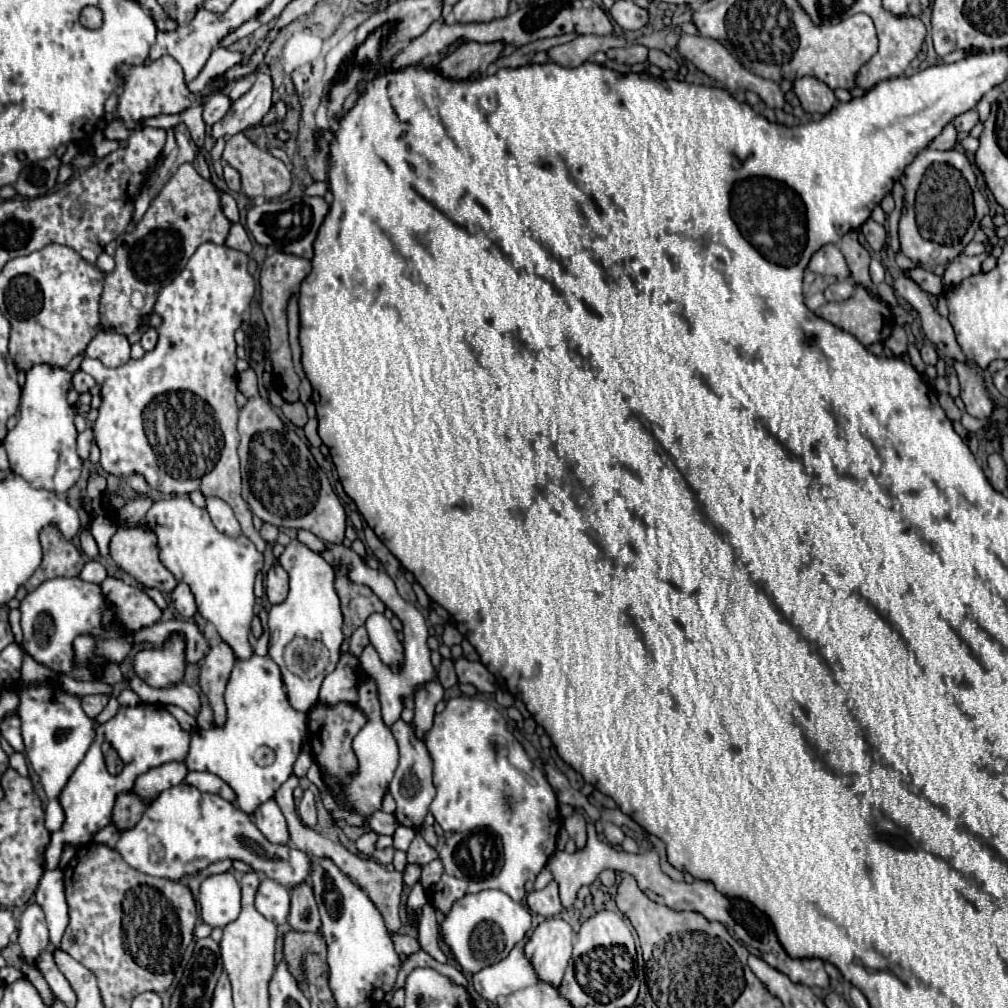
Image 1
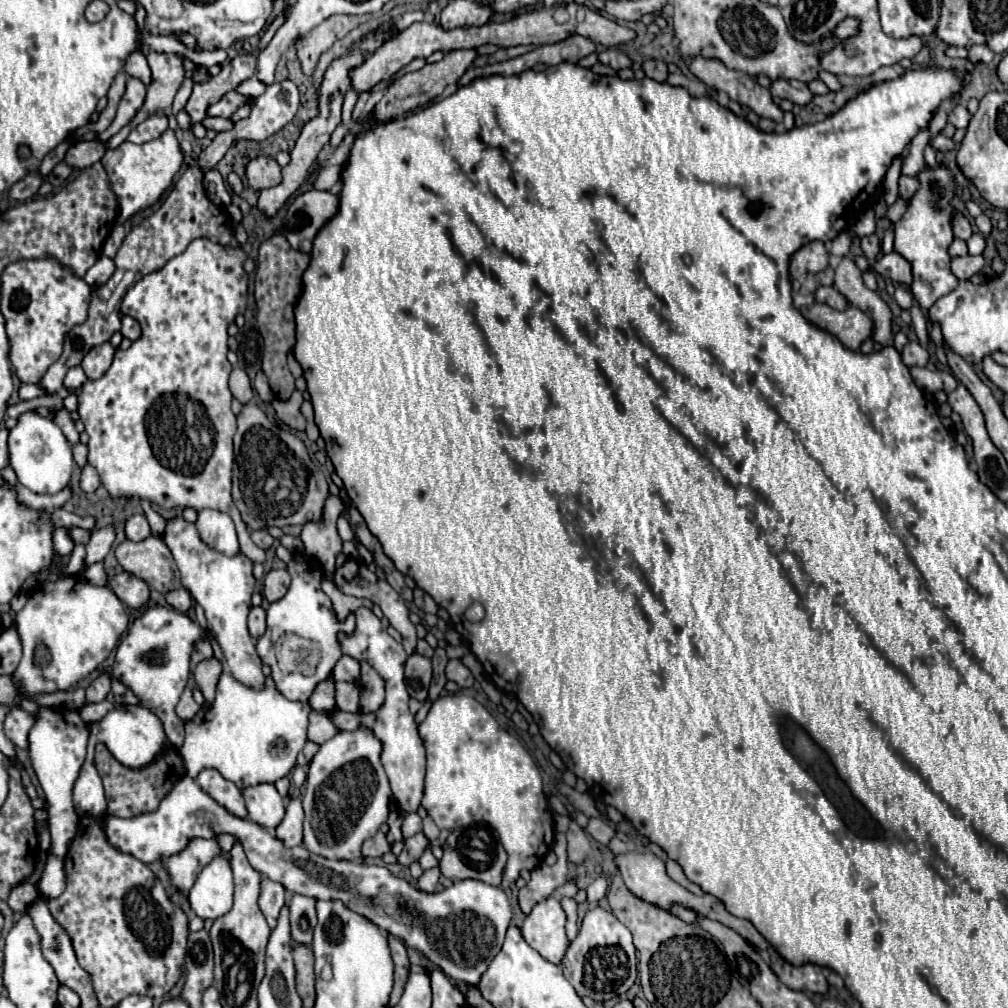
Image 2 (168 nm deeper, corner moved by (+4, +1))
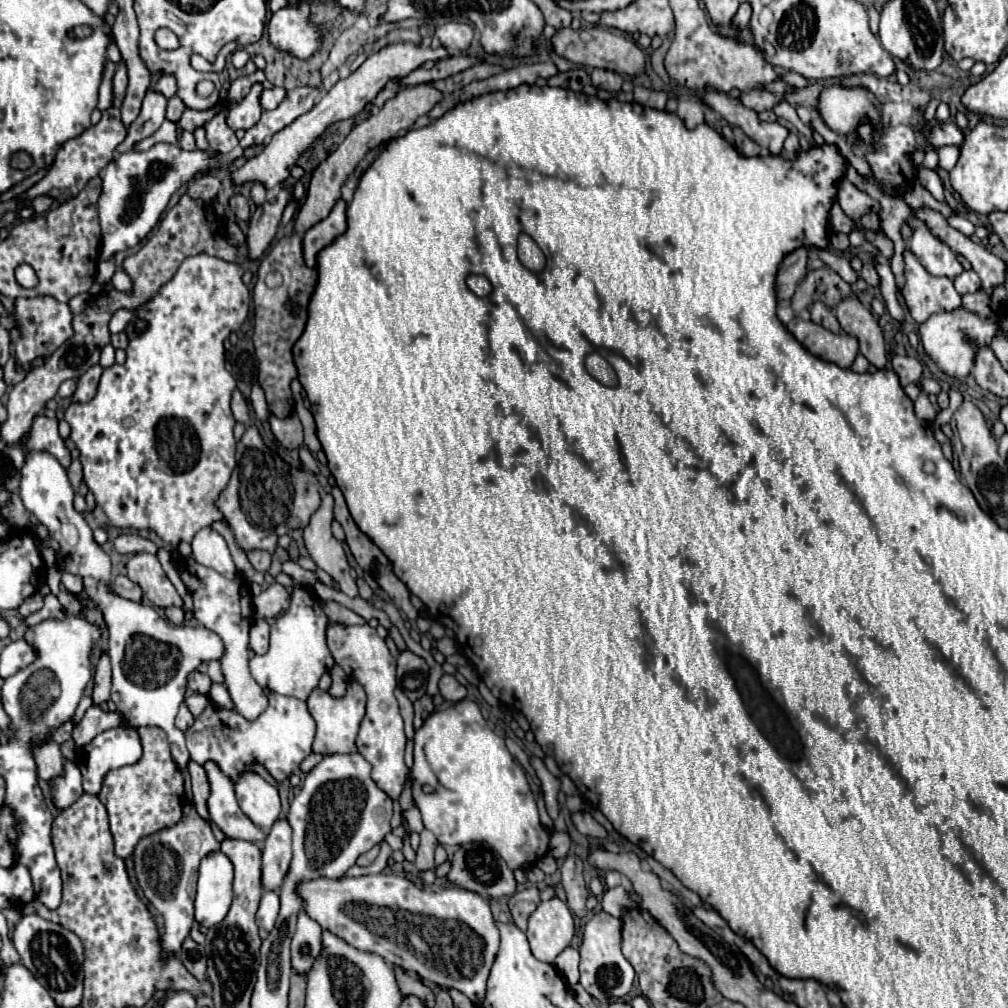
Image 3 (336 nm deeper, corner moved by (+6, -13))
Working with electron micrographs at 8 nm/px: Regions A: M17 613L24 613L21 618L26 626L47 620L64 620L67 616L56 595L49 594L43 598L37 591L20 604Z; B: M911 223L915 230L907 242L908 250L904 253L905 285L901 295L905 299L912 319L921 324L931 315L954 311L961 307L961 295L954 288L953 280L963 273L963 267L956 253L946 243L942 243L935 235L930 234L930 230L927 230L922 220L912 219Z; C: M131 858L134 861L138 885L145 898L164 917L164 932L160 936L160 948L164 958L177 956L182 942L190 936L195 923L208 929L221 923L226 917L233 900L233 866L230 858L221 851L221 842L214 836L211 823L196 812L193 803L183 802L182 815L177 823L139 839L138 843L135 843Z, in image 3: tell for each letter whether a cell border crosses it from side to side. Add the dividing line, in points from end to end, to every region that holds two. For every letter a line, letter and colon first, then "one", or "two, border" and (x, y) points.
A: two, border (43, 598), (41, 608), (23, 620)
B: two, border (909, 249), (913, 256), (932, 275), (943, 275), (952, 280)
C: two, border (220, 850), (209, 852), (199, 861), (193, 900), (195, 922)

